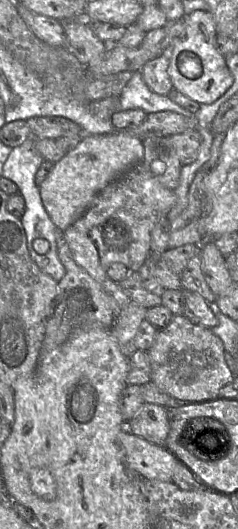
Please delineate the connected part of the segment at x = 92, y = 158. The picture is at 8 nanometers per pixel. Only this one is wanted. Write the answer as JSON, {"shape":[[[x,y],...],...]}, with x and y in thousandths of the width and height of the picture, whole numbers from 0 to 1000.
{"shape":[[[534,250],[353,255],[324,278],[227,310],[210,333],[164,352],[176,384],[218,420],[269,439],[353,406],[437,353],[597,308],[601,297],[597,267]]]}

